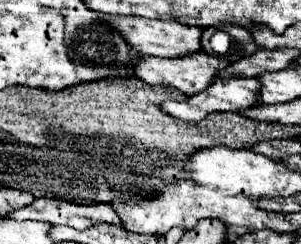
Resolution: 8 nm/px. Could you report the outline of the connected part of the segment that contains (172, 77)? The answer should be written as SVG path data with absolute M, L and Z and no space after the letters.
M194 52L184 58L144 56L144 60L136 64L136 76L146 84L162 84L176 88L186 96L194 96L196 92L204 92L204 88L208 88L228 64L228 60L208 56L206 52Z

